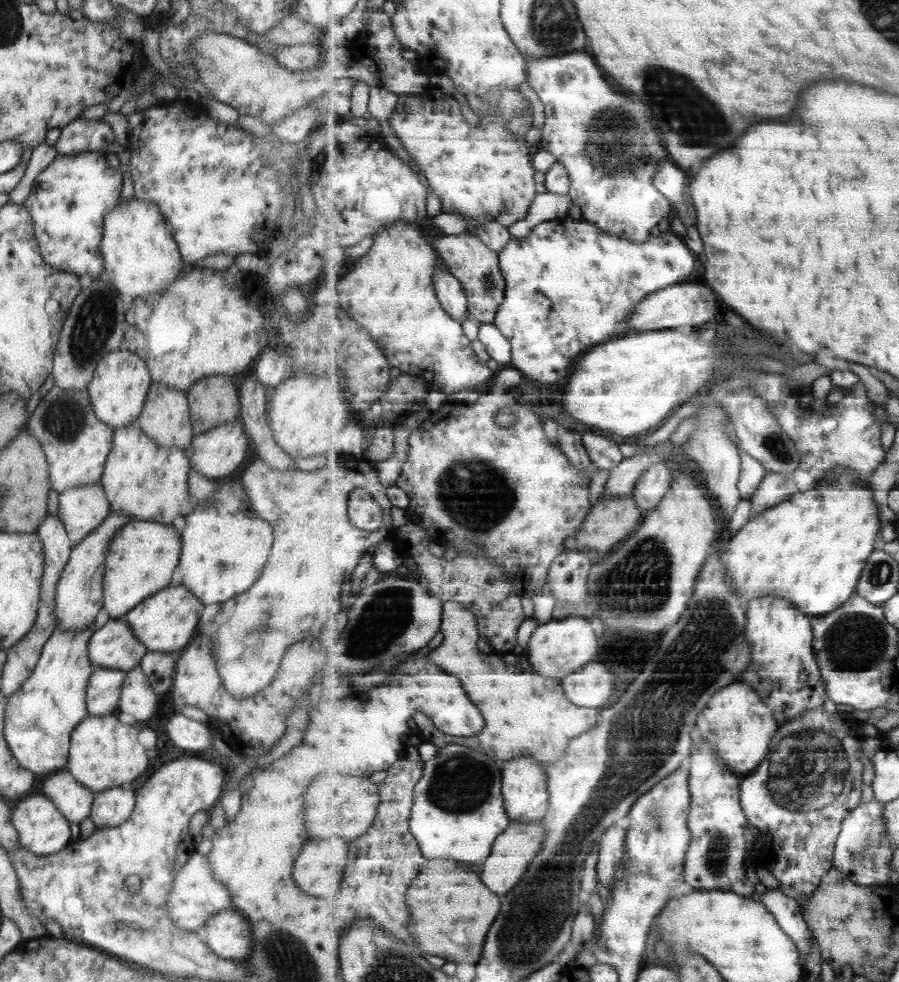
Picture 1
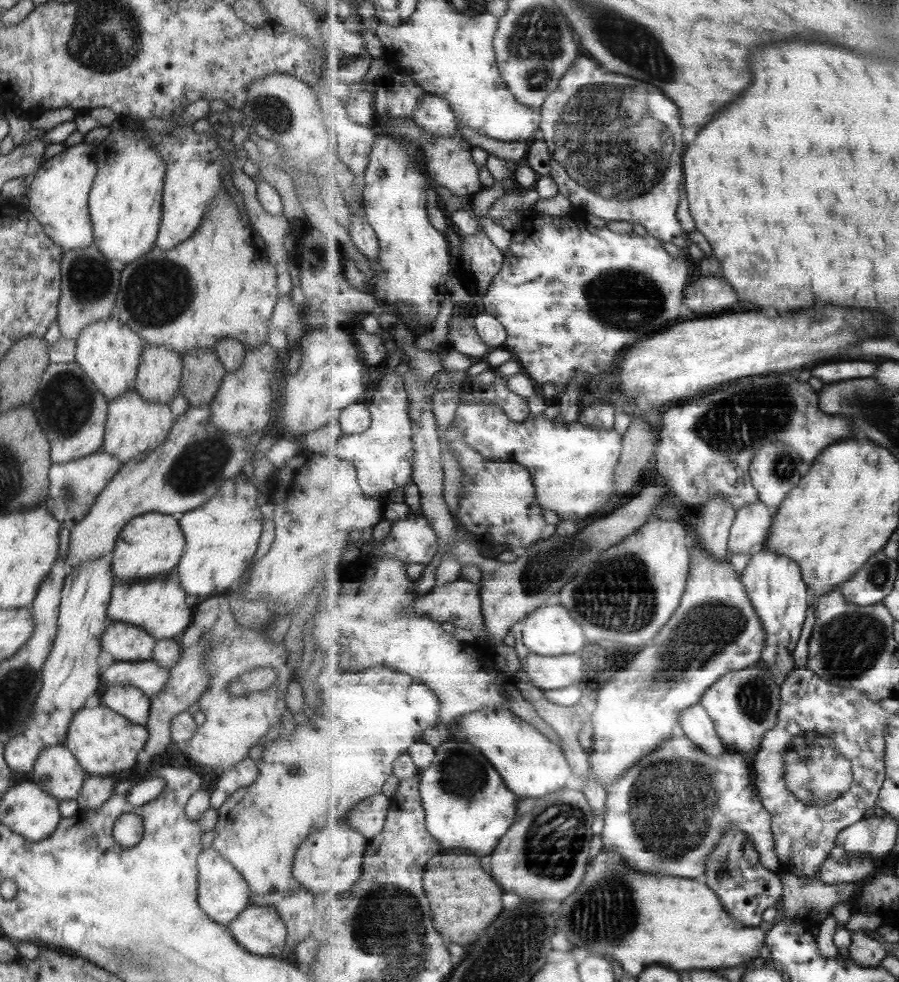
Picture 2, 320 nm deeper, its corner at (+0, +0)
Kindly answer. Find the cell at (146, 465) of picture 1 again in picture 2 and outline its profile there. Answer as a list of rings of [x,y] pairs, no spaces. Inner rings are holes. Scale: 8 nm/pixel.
[[[133,388],[107,401],[106,417],[100,450],[117,457],[120,464],[147,449],[154,449],[163,442],[174,420],[168,404],[149,402]]]

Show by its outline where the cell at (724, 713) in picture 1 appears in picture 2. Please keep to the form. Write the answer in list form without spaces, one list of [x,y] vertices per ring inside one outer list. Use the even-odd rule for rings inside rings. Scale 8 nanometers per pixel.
[[[762,662],[743,670],[731,671],[719,678],[700,702],[714,720],[717,732],[729,750],[757,754],[765,733],[778,723],[782,709],[782,687]]]

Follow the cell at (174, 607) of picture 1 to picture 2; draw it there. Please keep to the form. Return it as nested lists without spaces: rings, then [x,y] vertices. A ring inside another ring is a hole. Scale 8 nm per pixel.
[[[173,570],[162,576],[131,583],[114,581],[110,590],[107,616],[111,620],[129,623],[146,630],[153,638],[179,638],[192,622],[194,606],[185,603],[186,592],[181,588],[178,574]]]

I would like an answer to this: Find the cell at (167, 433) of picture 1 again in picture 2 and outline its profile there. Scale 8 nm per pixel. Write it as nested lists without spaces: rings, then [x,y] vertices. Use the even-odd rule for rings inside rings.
[[[143,342],[133,389],[149,402],[168,404],[179,393],[181,371],[182,358],[173,350]]]

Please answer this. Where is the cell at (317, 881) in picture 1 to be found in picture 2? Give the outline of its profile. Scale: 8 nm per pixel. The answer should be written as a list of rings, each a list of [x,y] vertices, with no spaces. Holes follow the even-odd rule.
[[[349,824],[323,826],[311,832],[299,844],[293,858],[293,878],[319,898],[331,892],[349,892],[363,876],[363,862],[369,846],[369,839]],[[327,892],[327,894],[325,894]]]

